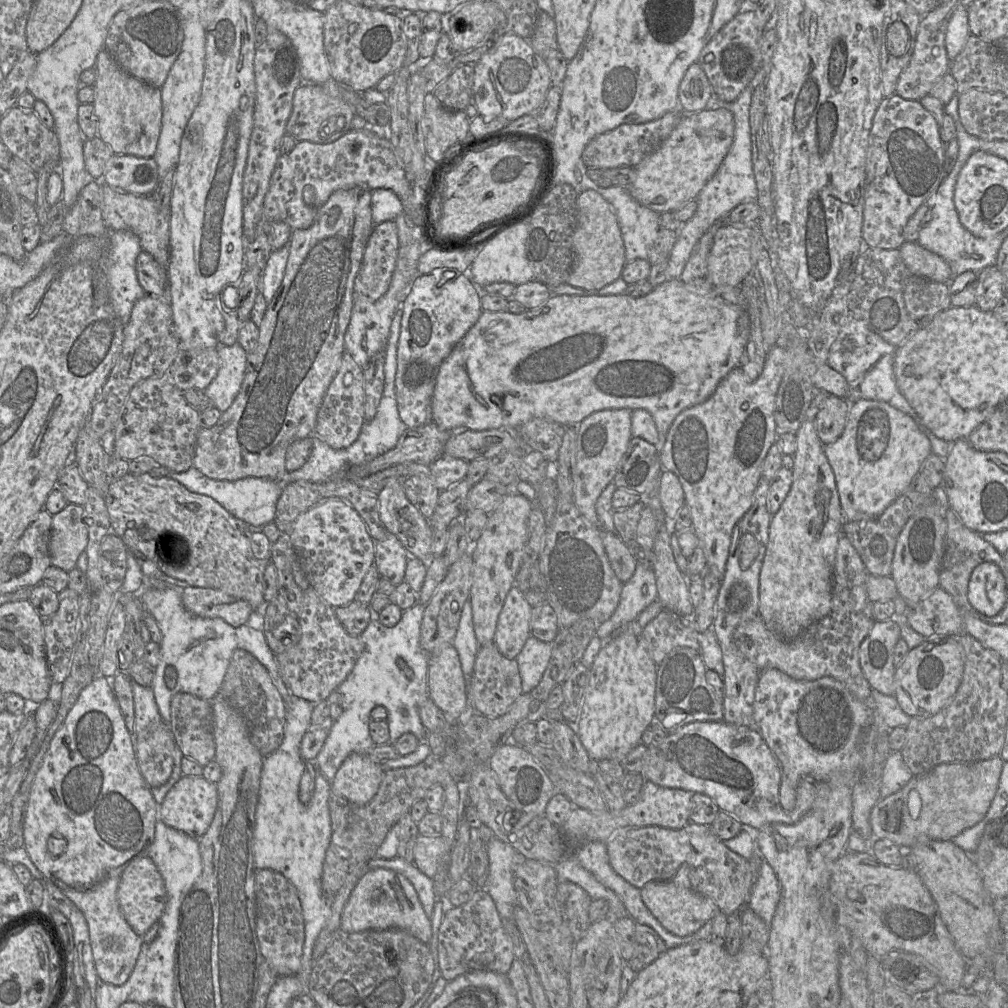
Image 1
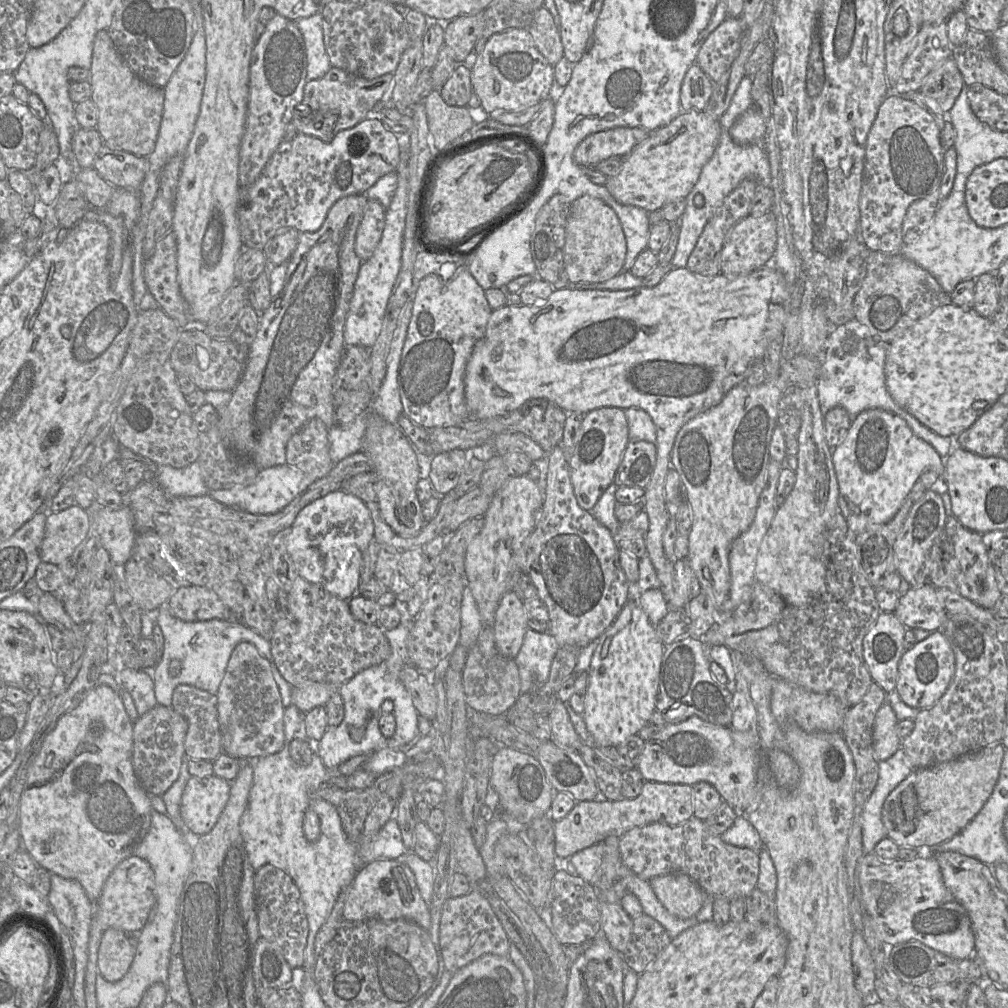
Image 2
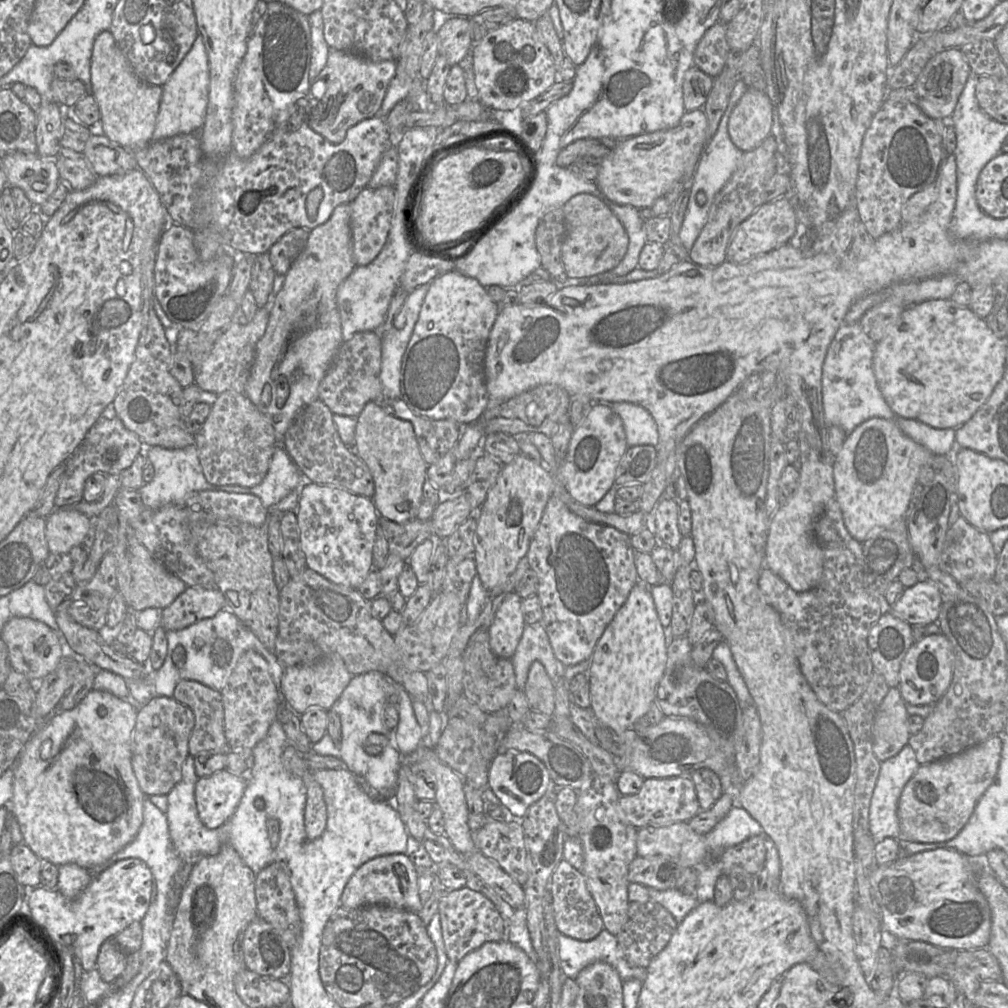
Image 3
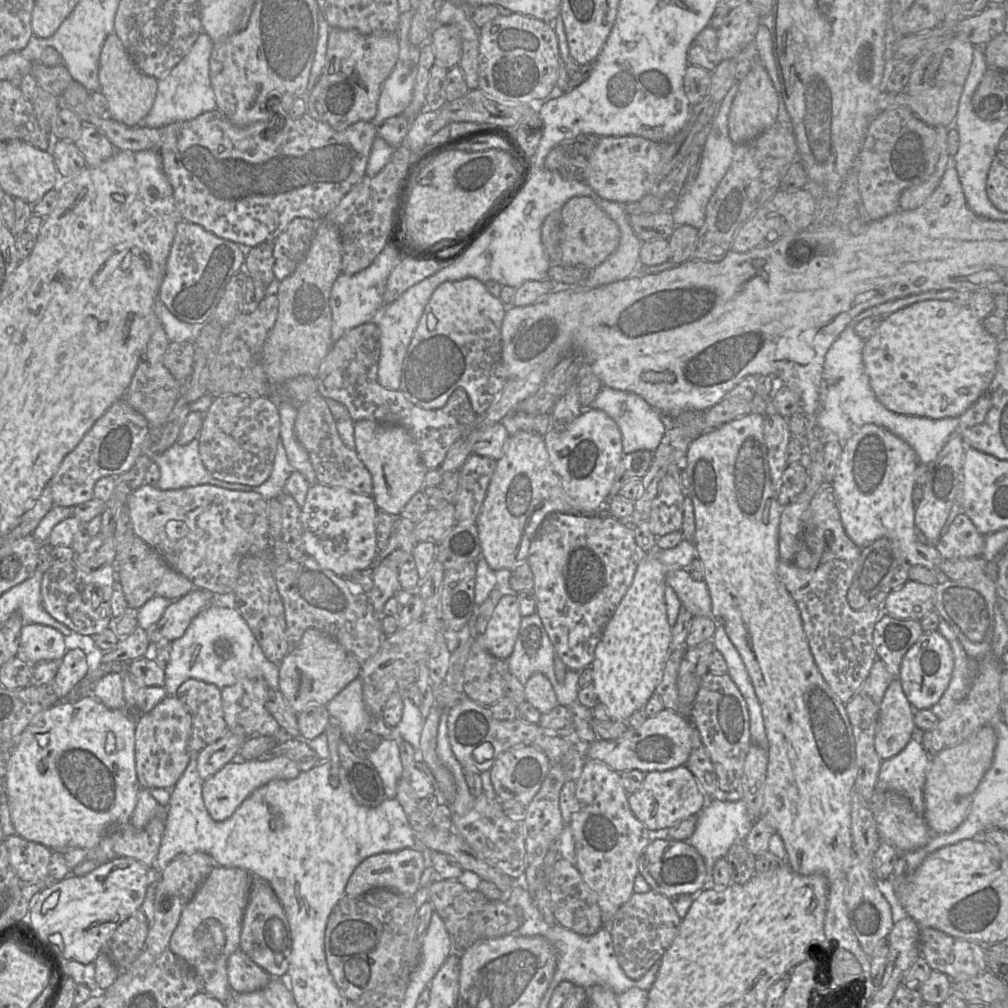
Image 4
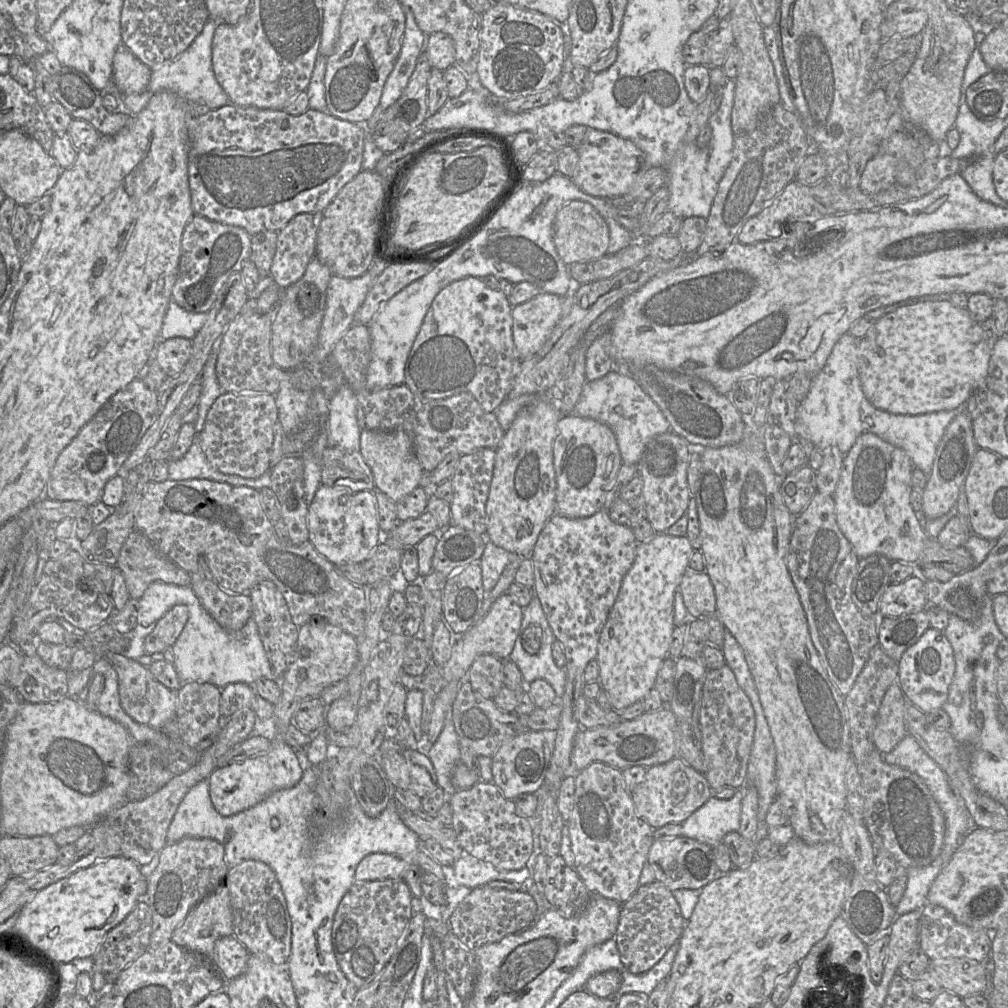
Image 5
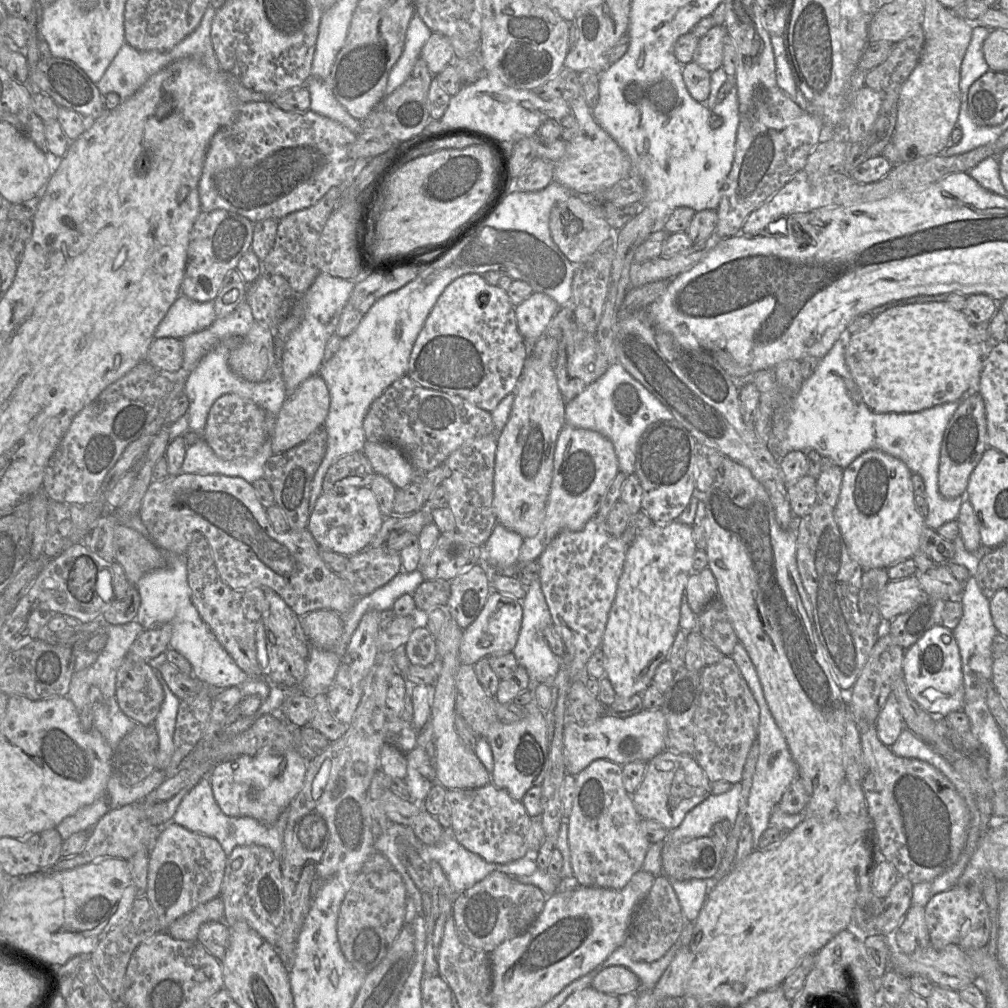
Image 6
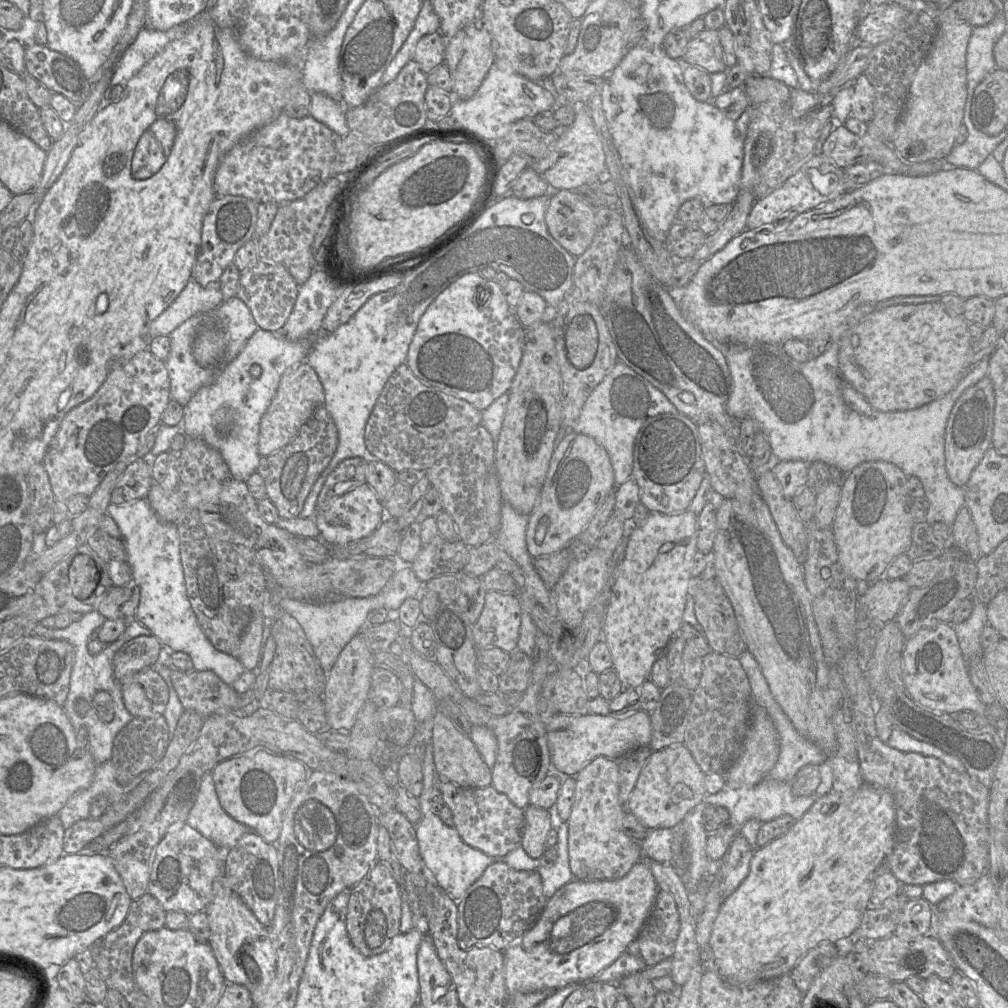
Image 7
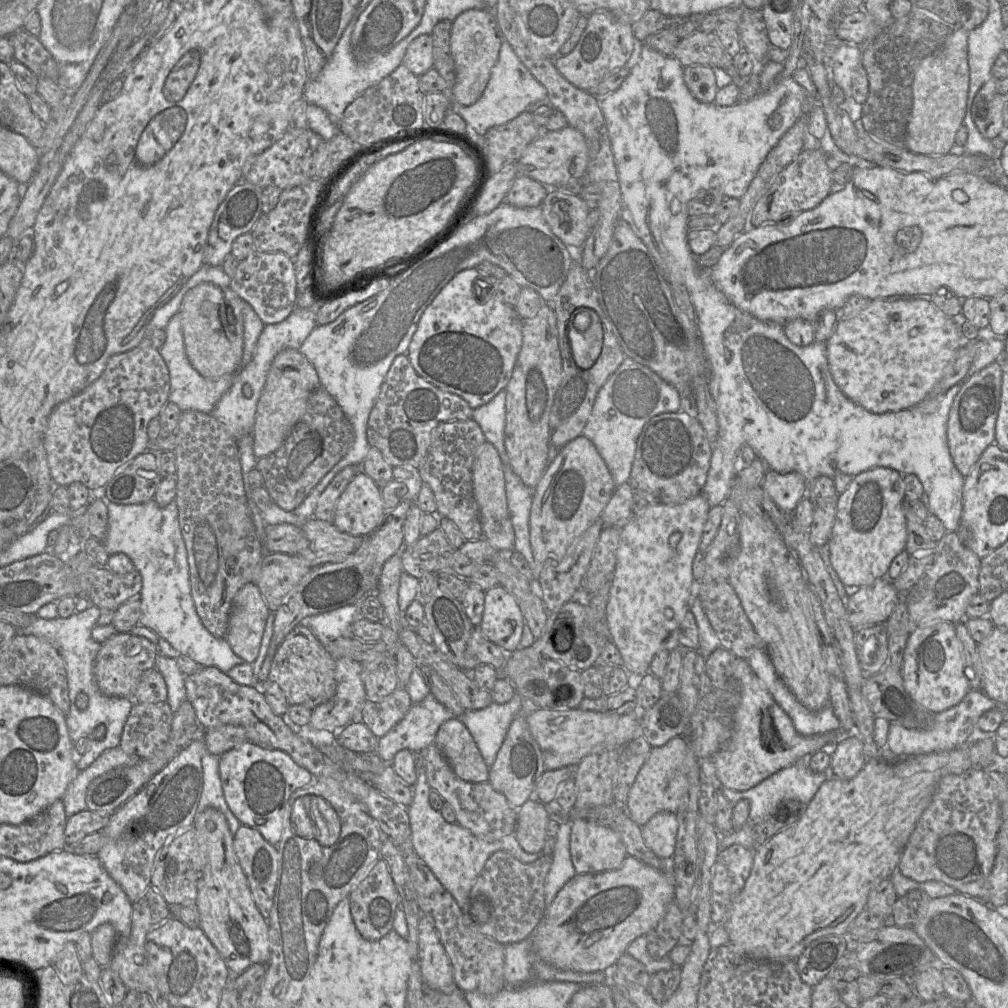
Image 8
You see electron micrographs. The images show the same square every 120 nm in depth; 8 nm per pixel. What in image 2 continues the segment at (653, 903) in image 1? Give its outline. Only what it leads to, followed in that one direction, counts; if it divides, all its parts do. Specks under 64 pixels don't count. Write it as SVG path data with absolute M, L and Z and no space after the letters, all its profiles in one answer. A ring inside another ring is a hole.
M684 873L658 876L649 882L666 910L679 919L695 916L706 900L706 893Z

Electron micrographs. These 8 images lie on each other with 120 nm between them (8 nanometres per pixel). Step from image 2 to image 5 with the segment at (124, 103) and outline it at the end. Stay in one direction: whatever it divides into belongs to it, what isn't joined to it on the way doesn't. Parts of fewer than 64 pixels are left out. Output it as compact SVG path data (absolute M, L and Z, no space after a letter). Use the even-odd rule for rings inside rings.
M123 43L113 57L112 83L121 94L131 95L145 91L151 69L143 64Z

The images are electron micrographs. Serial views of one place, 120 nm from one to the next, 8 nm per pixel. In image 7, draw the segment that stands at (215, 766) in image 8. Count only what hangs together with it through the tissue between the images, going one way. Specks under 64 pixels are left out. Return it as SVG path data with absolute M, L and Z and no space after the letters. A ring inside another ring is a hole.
M211 772L202 776L195 803L189 812L186 823L211 840L223 852L230 851L238 840L249 831L244 824L234 820L221 807Z

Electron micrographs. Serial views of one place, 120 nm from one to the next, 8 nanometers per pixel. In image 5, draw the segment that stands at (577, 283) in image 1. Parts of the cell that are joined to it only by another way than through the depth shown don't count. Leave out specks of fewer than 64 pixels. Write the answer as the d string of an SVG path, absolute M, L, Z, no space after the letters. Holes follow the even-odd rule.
M573 200L564 205L556 215L553 241L563 262L572 265L595 260L607 254L610 232L603 217L590 203Z

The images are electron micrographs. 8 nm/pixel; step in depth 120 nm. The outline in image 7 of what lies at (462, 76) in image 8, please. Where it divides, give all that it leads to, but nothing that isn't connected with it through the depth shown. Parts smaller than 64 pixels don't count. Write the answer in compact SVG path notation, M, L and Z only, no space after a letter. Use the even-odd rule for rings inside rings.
M479 19L460 30L452 38L446 39L445 64L448 66L452 79L452 93L456 100L467 100L475 95L496 57L493 41L488 30Z

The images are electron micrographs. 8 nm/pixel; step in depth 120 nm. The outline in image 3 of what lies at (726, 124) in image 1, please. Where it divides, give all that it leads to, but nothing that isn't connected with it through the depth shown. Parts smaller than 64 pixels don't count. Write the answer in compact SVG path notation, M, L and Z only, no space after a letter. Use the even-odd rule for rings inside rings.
M702 109L686 111L679 124L670 129L642 134L617 141L598 166L595 181L600 191L613 203L636 209L650 208L671 186L694 175L707 141L708 121Z

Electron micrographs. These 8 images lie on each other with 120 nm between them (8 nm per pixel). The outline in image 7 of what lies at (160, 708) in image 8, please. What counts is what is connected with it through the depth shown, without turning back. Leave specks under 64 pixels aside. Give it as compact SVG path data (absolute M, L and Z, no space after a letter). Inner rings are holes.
M163 715L150 718L133 717L116 735L110 757L116 780L126 785L143 772L150 772L162 759L169 744L169 730Z

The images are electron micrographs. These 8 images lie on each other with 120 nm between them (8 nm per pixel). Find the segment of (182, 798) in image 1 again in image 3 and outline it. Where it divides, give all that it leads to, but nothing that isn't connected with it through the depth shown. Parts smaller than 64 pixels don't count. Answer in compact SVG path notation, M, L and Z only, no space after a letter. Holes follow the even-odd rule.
M227 769L198 778L195 802L198 816L208 829L225 824L234 814L247 787L247 781Z

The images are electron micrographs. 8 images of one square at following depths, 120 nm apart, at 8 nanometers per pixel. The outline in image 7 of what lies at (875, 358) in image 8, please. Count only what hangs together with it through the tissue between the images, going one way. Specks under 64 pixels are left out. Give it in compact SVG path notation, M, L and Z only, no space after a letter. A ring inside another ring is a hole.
M939 302L903 304L877 309L855 327L847 330L839 340L839 366L844 378L878 411L907 411L942 397L953 389L967 371L967 353L971 346L968 322L961 315L949 313Z

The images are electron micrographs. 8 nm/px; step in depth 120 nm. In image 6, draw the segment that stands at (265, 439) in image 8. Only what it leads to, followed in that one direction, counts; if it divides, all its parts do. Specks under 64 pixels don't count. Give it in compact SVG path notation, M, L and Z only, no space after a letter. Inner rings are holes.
M319 373L303 381L286 398L275 422L272 437L273 455L281 454L305 441L318 427L325 424L330 408L330 394Z

